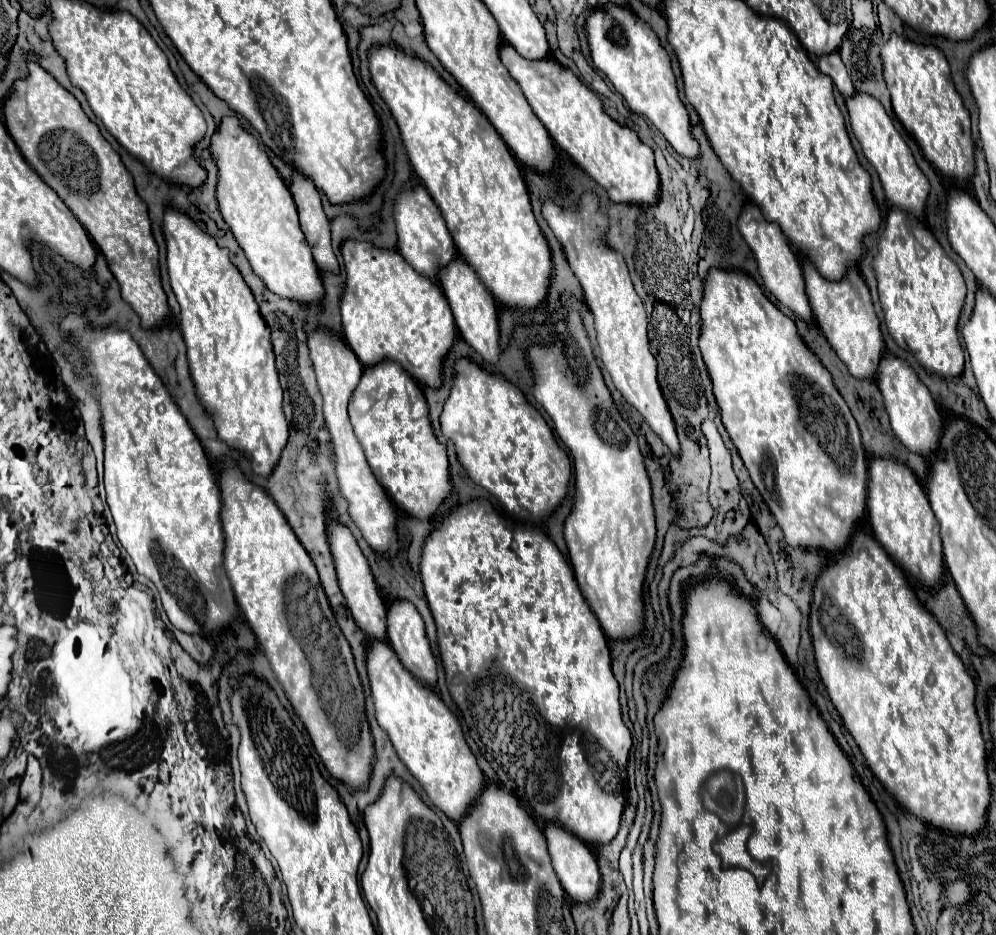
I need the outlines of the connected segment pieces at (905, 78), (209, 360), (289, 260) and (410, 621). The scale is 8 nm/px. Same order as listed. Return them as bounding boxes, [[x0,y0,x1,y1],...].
[[882,35,976,183],[164,207,288,477],[210,117,324,303],[388,601,436,687]]

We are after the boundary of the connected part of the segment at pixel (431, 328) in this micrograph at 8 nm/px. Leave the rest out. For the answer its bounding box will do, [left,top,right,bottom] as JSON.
[340,239,456,389]

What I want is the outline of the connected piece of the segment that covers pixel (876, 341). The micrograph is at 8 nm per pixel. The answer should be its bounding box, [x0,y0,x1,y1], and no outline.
[802,261,884,379]

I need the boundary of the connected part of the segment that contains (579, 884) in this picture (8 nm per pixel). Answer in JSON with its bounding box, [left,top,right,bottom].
[544,825,600,903]

